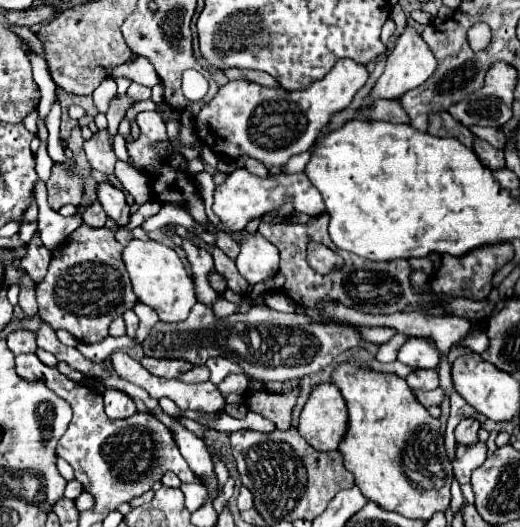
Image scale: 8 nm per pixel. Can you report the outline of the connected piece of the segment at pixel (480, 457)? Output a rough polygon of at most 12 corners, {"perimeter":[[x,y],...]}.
{"perimeter":[[484,442],[456,446],[460,484],[470,482],[472,470],[484,464],[488,448]]}

